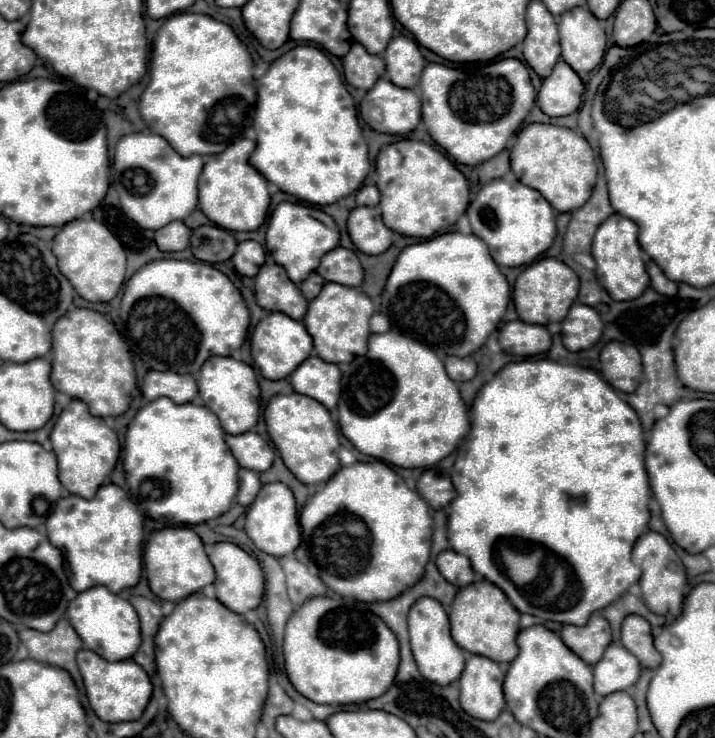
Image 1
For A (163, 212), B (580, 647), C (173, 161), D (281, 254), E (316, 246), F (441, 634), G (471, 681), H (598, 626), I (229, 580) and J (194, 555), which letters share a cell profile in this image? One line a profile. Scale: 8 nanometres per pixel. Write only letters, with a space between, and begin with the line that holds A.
A C
B H
D E
F
G
I
J

